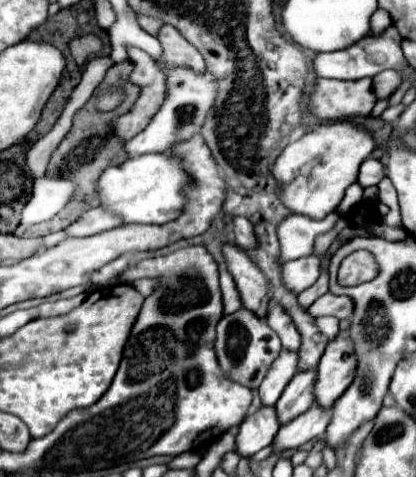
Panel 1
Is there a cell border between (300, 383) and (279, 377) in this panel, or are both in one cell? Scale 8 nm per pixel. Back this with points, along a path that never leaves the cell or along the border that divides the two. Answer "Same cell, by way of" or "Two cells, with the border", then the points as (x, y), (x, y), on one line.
Two cells, with the border (275, 406), (283, 390), (285, 390), (291, 378), (298, 371)

